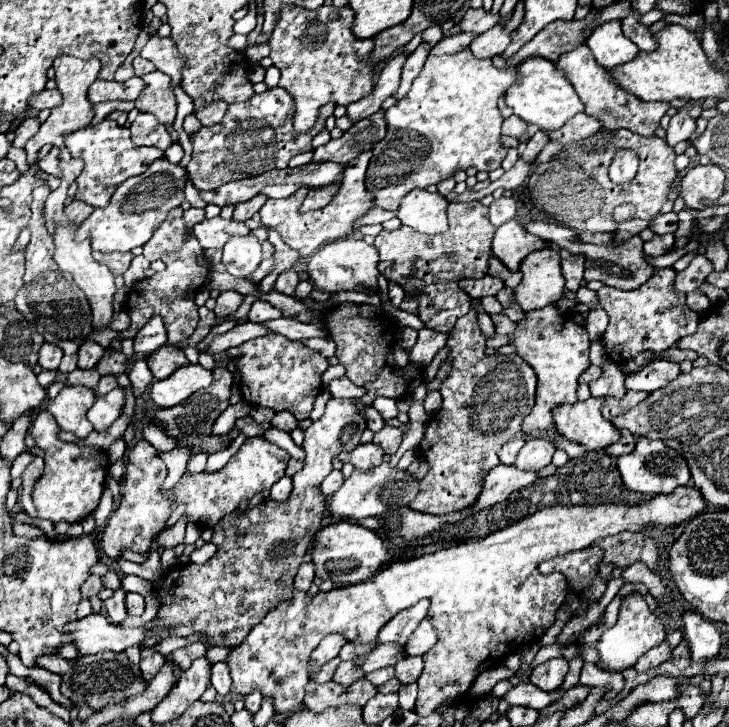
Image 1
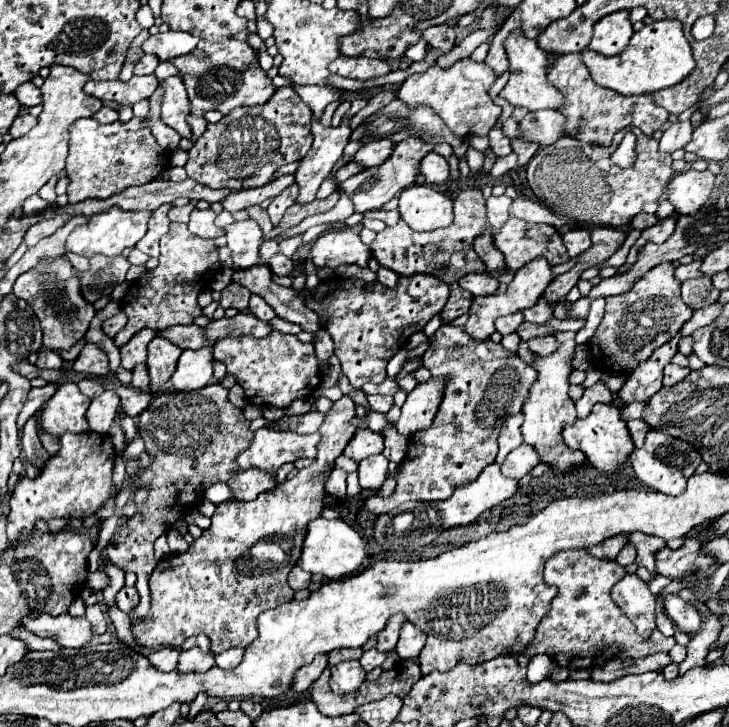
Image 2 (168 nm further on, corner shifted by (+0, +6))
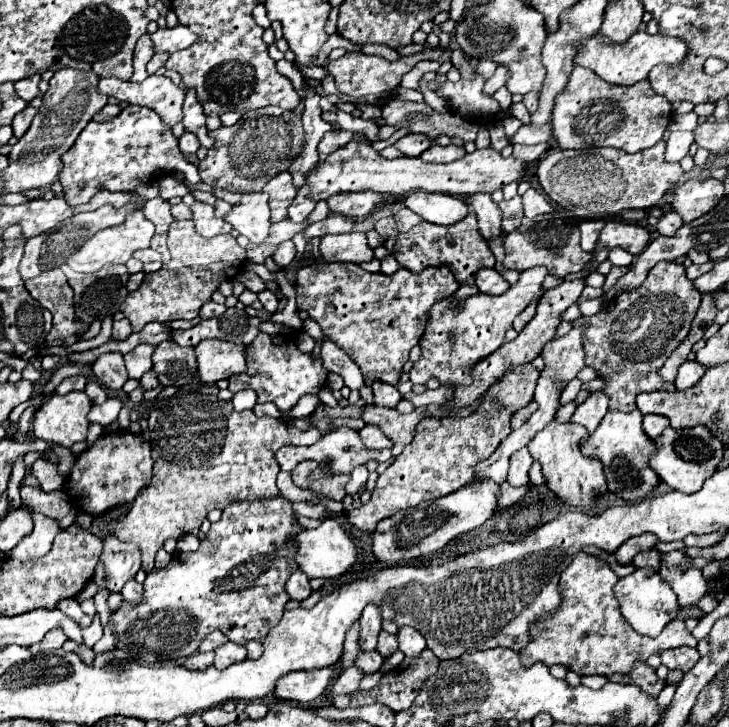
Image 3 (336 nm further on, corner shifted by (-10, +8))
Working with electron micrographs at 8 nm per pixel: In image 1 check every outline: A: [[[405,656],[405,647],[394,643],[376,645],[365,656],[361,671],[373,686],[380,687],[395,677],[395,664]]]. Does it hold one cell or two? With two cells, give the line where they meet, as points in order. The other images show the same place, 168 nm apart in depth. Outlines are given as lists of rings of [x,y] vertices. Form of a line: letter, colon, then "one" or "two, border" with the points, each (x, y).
A: two, border (392, 667), (381, 667), (364, 675)

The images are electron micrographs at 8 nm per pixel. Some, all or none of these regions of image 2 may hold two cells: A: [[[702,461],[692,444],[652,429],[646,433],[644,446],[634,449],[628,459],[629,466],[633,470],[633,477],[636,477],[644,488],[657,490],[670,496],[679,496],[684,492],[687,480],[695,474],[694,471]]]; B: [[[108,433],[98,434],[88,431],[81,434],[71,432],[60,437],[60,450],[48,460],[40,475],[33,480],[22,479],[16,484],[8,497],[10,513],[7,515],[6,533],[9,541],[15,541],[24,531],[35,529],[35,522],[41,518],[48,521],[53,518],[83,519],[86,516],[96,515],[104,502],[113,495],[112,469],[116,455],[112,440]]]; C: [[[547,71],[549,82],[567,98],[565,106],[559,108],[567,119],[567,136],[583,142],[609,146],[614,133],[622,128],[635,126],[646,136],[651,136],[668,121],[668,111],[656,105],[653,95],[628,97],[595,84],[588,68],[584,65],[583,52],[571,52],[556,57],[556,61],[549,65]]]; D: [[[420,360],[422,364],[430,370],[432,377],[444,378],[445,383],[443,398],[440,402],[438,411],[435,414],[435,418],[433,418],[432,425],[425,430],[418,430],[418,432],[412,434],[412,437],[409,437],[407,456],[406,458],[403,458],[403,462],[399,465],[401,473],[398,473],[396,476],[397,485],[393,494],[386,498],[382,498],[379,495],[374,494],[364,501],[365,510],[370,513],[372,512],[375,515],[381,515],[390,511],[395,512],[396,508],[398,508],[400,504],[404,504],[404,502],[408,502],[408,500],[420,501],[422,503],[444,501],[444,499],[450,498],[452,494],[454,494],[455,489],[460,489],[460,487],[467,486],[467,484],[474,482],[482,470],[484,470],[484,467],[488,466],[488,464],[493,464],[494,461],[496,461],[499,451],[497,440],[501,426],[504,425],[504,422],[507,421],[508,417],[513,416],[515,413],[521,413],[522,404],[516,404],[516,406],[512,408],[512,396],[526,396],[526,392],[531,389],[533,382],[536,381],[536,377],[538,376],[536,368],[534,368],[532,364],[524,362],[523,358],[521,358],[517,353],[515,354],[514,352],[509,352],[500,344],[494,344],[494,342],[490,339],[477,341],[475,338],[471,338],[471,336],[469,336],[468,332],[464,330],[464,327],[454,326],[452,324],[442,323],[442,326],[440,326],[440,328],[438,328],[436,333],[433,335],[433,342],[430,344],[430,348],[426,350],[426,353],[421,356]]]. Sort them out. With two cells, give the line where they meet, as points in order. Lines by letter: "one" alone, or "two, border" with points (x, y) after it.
A: one
B: one
C: one
D: one

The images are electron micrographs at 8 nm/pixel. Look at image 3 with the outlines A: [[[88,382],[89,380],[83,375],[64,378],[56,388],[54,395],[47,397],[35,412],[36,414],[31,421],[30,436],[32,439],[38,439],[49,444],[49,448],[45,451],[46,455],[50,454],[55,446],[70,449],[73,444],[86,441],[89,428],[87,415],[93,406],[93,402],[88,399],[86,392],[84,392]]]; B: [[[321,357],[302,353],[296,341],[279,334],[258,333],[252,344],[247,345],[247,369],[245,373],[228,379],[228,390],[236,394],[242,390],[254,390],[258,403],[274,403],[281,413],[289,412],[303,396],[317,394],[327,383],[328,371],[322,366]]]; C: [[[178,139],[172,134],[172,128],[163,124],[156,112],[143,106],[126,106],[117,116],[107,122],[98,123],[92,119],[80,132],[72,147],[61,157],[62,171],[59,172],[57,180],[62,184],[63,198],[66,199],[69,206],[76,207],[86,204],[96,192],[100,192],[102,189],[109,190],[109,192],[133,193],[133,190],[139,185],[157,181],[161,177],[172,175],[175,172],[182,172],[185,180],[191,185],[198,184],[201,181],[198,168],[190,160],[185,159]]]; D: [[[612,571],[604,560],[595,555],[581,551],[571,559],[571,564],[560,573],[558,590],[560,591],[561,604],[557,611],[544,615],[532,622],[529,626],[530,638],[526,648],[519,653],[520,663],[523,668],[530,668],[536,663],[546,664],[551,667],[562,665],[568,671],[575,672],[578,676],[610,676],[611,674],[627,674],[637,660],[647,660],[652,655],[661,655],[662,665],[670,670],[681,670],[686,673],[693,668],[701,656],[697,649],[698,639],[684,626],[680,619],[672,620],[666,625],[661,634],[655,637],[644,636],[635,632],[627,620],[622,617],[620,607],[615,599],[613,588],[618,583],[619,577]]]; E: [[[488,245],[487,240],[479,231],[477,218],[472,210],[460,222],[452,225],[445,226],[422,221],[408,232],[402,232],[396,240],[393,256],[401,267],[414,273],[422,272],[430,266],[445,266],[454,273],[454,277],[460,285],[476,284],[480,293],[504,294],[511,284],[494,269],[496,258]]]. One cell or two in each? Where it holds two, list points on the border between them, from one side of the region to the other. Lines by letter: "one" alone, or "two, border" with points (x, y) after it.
A: two, border (83, 391), (74, 390), (62, 394), (54, 393)
B: one
C: one
D: two, border (696, 647), (679, 646), (668, 648), (661, 655)
E: two, border (493, 268), (482, 267), (475, 274), (475, 283)

